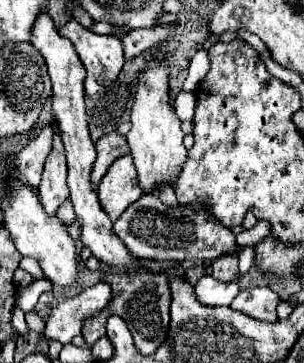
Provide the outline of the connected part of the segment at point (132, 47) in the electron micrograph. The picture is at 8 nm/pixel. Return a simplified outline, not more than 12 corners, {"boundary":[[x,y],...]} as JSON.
{"boundary":[[175,24],[126,32],[124,58],[132,60],[144,50],[172,37]]}

